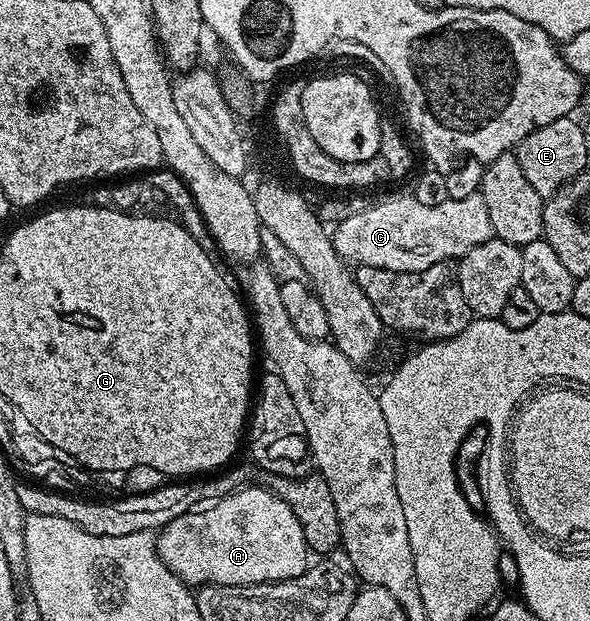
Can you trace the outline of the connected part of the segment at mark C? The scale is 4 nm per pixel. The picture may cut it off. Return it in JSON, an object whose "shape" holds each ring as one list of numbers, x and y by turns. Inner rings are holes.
{"shape":[[405,193,389,195,377,204,369,205,365,212,336,224,331,238,335,249,346,261,354,259,362,268,382,267,385,271,408,273,422,271,436,263,460,260,461,256,475,249,475,245,483,245,483,241,494,238,494,233,491,217,487,217,487,201,483,201,479,193,462,199,448,199,443,205,423,205,412,193]]}

